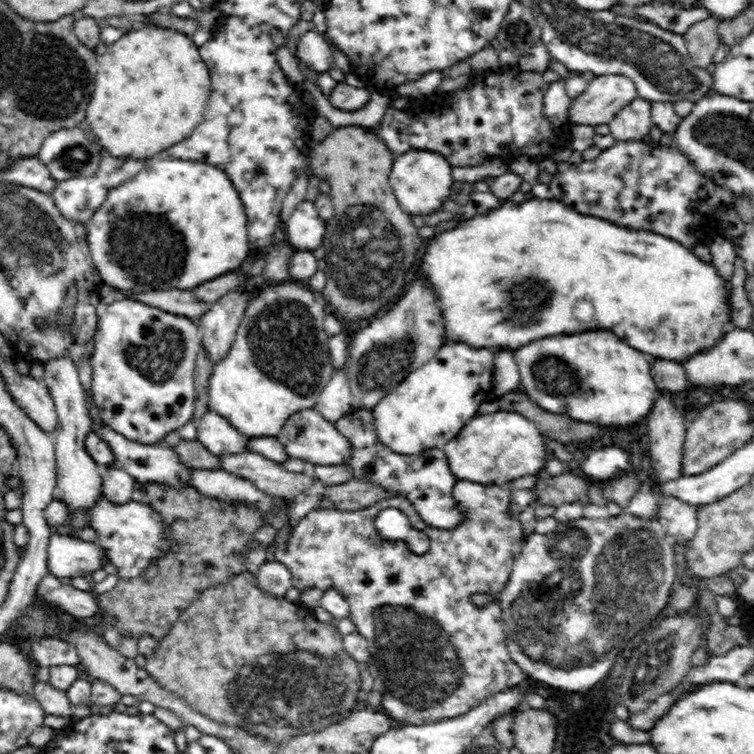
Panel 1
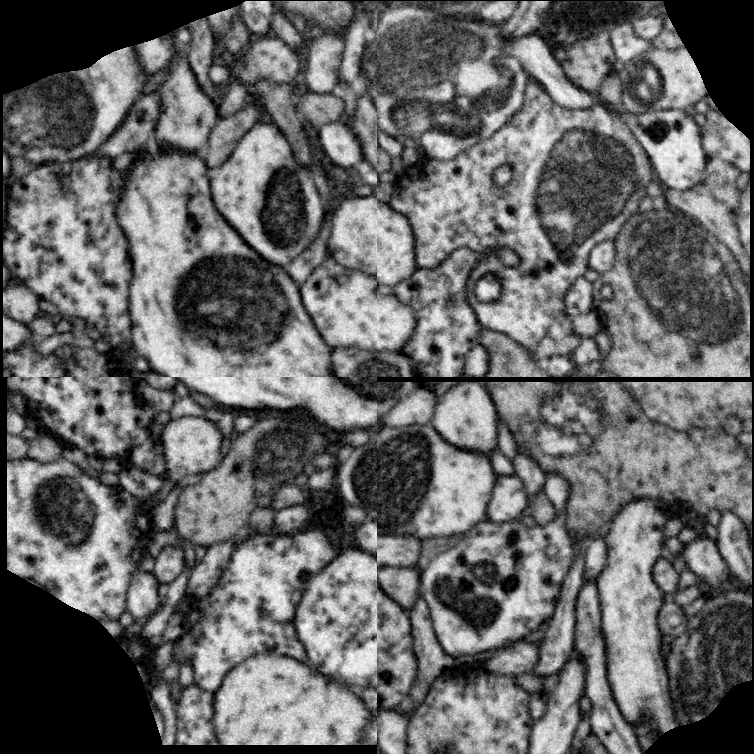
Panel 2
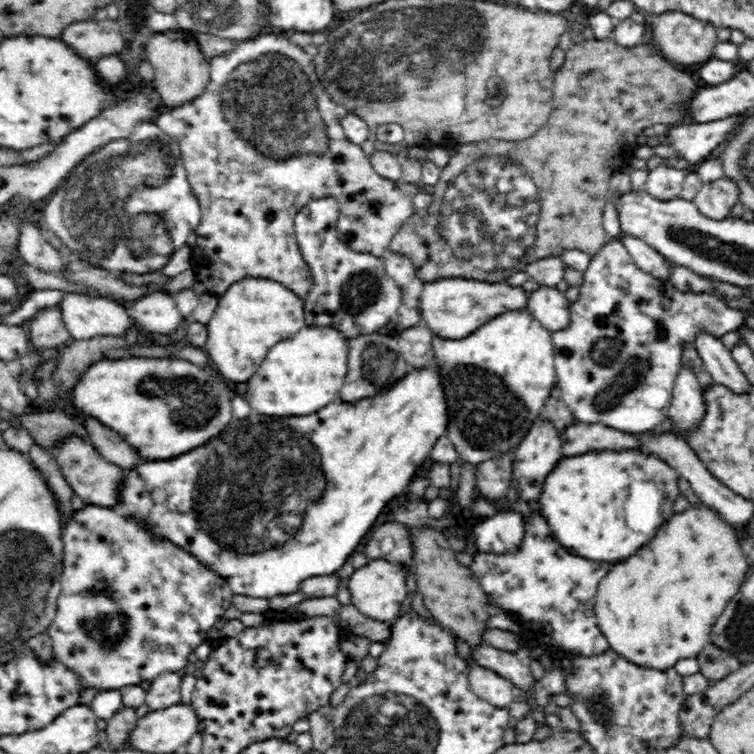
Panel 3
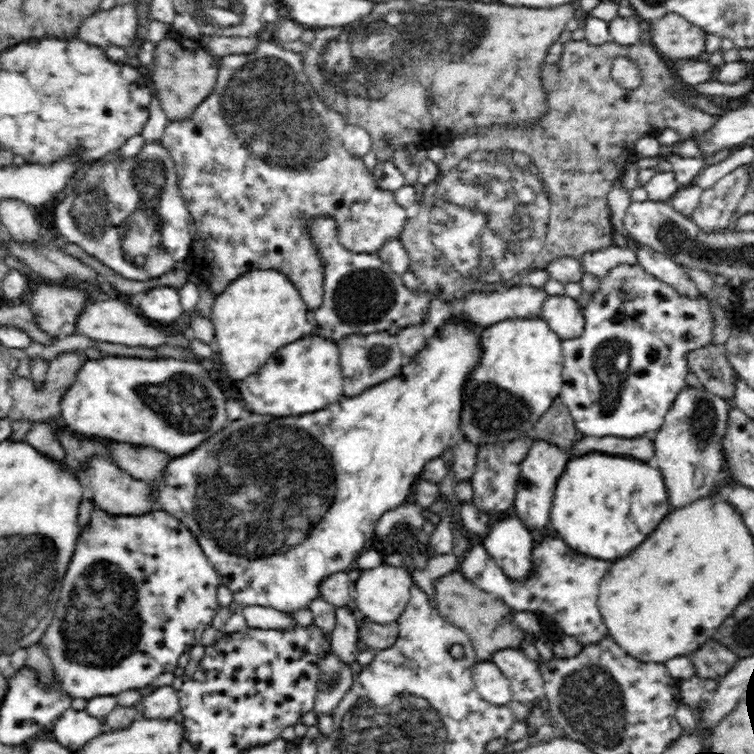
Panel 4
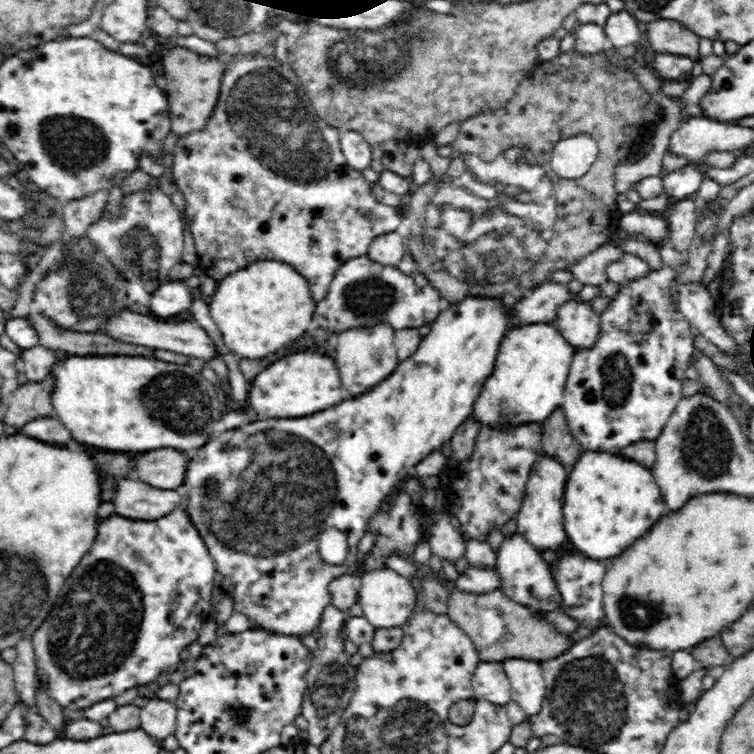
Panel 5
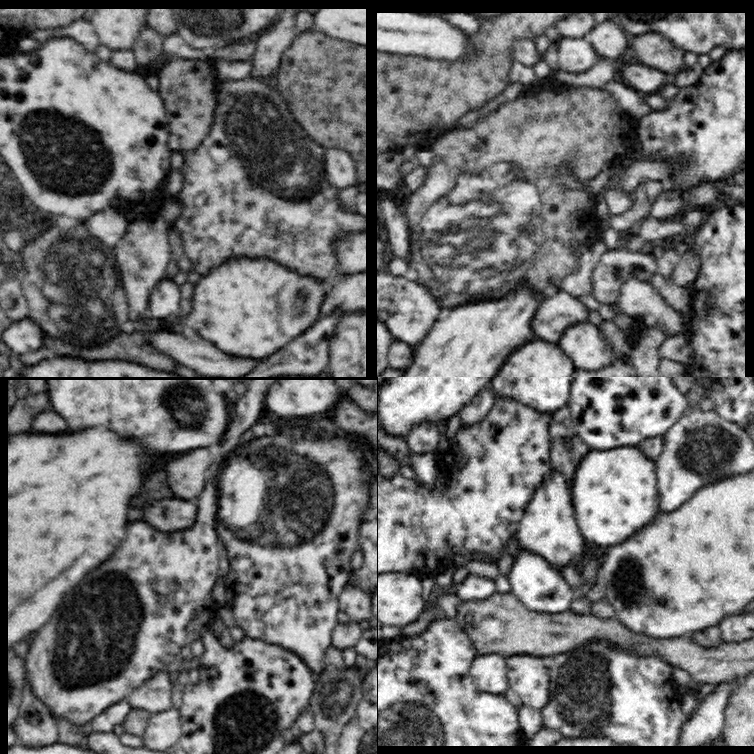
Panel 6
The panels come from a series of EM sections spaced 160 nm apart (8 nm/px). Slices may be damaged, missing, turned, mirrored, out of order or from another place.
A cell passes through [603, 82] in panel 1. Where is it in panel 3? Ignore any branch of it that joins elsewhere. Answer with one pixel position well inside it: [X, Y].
[163, 732]

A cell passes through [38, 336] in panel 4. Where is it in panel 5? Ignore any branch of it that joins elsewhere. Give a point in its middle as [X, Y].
[72, 343]

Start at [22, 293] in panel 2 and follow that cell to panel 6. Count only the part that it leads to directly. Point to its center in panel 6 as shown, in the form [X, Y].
[164, 731]

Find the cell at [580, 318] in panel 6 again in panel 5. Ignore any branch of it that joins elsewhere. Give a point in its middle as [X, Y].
[541, 308]

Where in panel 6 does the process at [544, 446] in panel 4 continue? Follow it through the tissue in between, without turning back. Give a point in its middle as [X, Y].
[547, 527]

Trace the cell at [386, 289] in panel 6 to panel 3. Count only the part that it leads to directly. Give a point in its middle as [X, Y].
[351, 291]

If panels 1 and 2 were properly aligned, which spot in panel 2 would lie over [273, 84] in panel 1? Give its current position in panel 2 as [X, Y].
[193, 613]

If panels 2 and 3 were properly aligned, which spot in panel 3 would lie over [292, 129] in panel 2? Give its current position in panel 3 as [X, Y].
[114, 361]

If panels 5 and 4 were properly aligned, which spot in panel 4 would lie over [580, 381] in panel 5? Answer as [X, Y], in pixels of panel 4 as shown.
[580, 381]

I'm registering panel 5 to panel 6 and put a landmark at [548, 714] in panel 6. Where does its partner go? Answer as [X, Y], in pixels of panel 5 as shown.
[547, 723]

